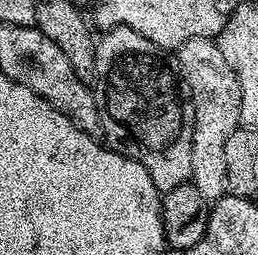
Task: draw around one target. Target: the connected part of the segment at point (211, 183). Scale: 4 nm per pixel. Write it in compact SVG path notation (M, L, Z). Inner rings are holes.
M193 38L176 51L176 70L181 81L190 89L192 107L192 172L190 181L200 191L207 202L213 204L227 193L226 169L224 168L224 144L228 144L228 136L240 129L242 117L240 108L240 84L232 68L228 68L228 60L224 60L217 41L213 38Z

